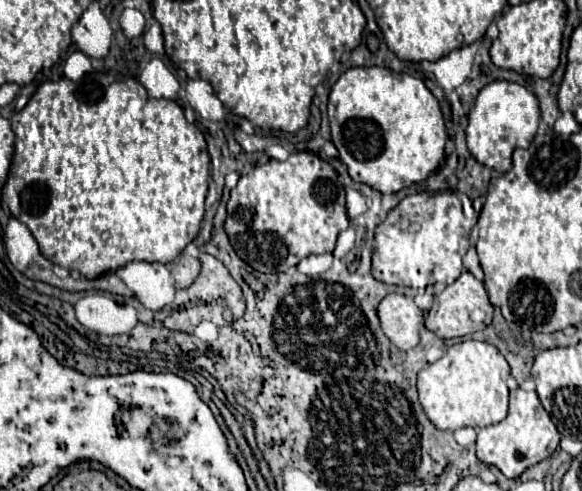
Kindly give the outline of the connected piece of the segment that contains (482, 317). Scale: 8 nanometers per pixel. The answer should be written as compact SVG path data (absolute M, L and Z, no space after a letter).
M464 271L452 285L448 285L440 295L434 297L434 305L426 317L426 329L430 329L432 333L436 333L442 339L464 337L474 331L486 329L492 323L492 313L494 313L494 307L488 301L484 283L478 281L472 273Z

